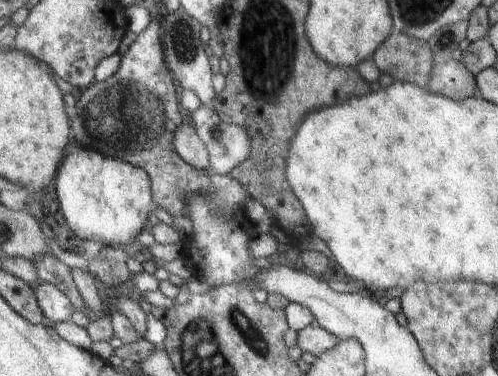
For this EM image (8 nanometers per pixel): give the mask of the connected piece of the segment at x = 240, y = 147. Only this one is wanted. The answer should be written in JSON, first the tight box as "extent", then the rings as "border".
{"extent":[189,105,249,174],"border":[[[201,105],[189,118],[207,148],[211,171],[229,174],[249,157],[248,133],[238,125],[227,123],[213,107]]]}

